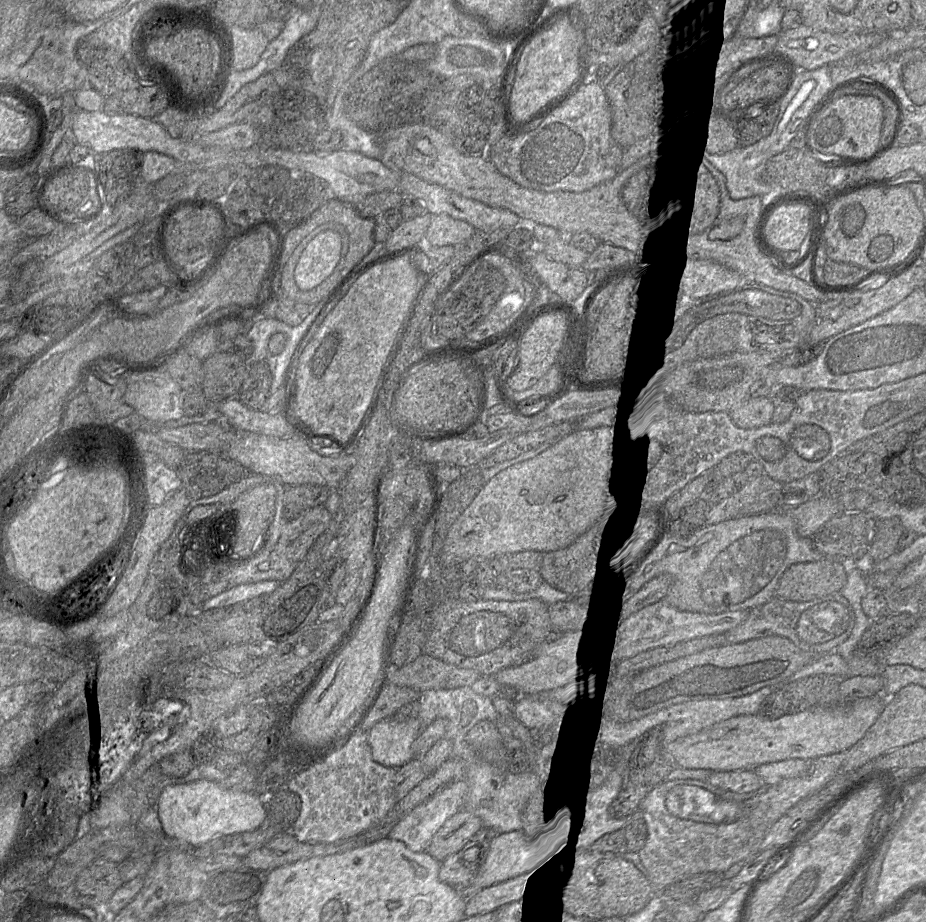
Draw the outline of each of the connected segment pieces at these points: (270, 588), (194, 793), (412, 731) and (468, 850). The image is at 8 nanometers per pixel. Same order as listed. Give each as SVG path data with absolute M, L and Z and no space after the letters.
M261 581L237 585L216 596L213 596L200 605L200 610L229 607L237 603L245 602L264 594L275 591L281 583L277 581Z
M209 780L168 785L157 801L162 833L192 847L224 835L258 829L265 819L262 796L254 792L231 791Z
M394 716L377 722L367 734L373 759L384 766L400 768L415 757L412 744L422 730L418 717Z
M481 828L456 852L441 861L439 878L458 890L465 890L485 862L489 846L496 831Z

